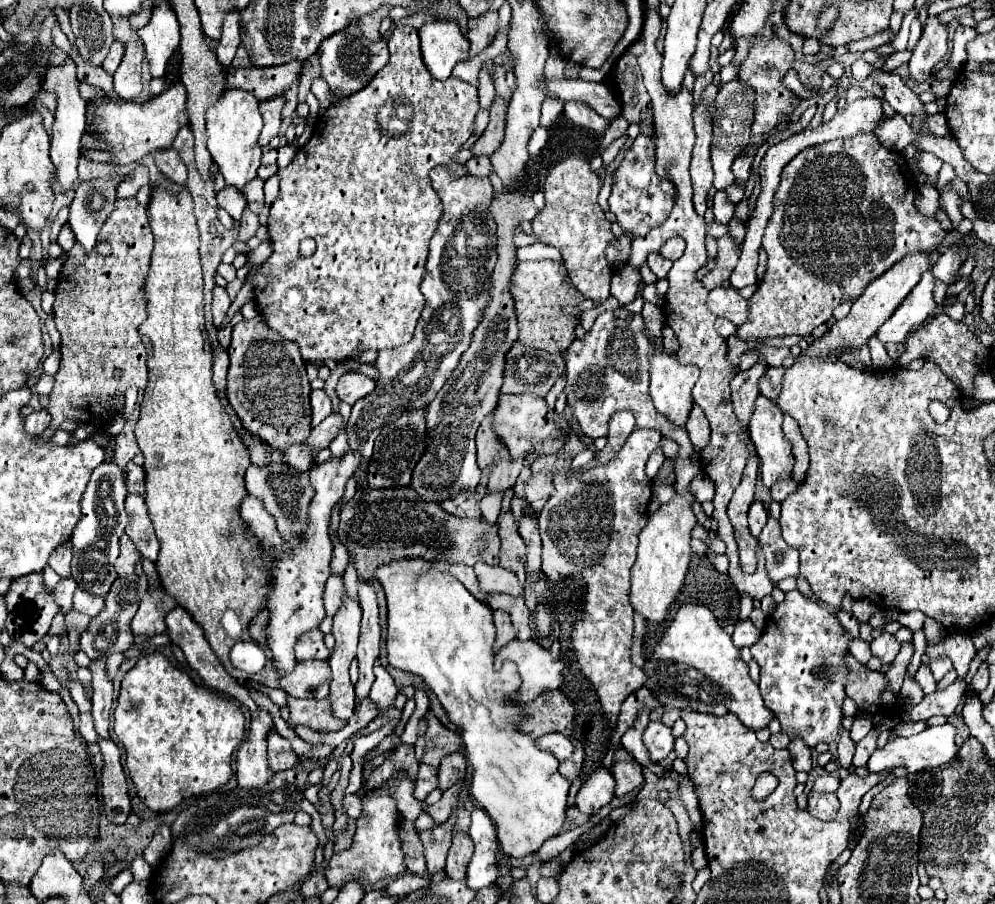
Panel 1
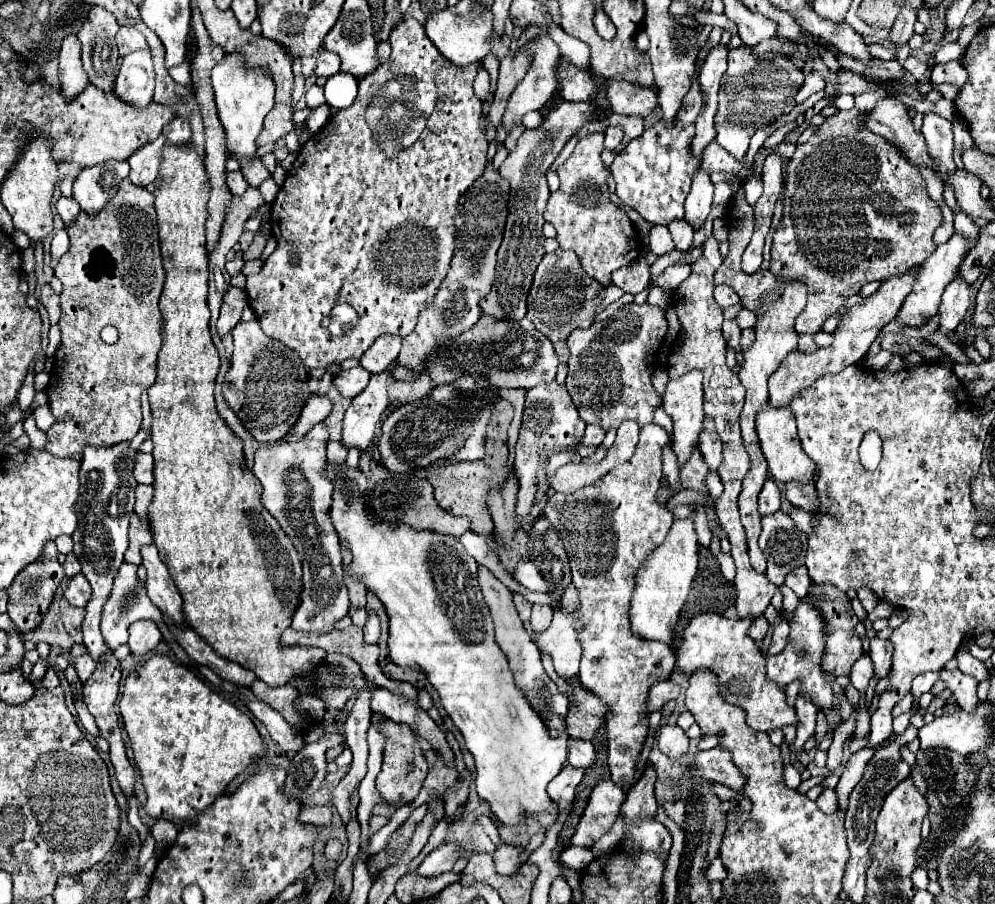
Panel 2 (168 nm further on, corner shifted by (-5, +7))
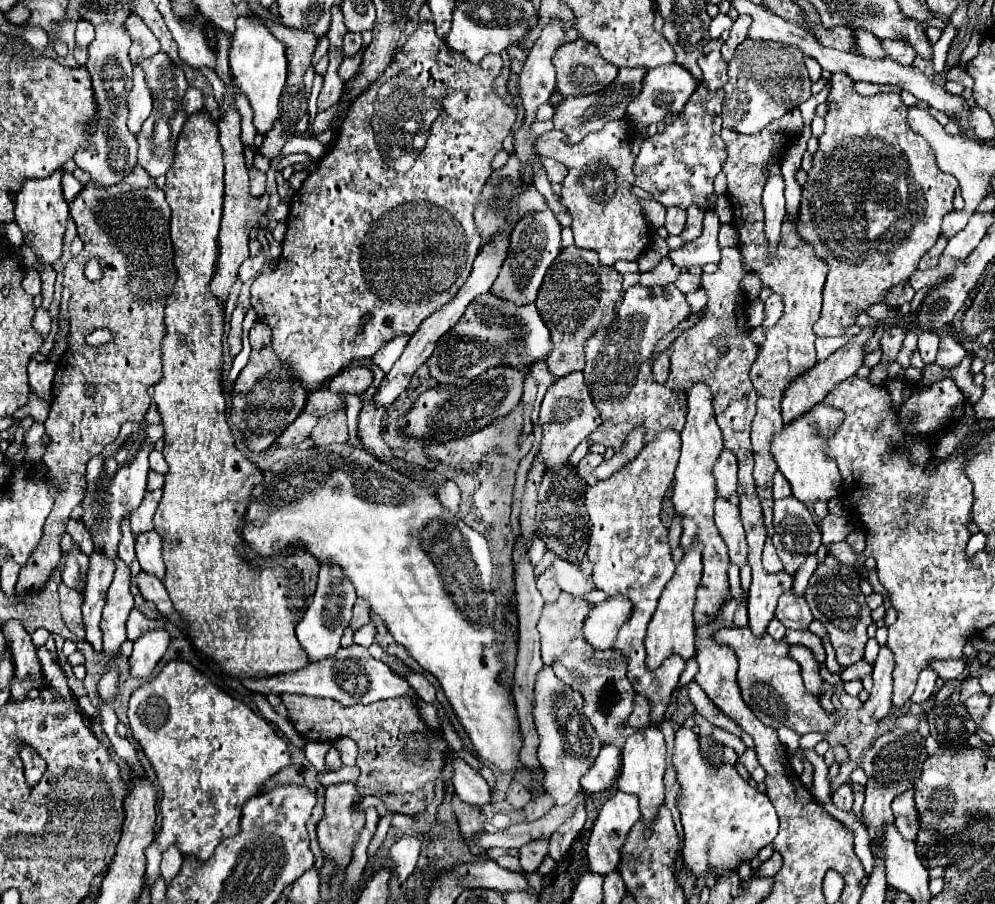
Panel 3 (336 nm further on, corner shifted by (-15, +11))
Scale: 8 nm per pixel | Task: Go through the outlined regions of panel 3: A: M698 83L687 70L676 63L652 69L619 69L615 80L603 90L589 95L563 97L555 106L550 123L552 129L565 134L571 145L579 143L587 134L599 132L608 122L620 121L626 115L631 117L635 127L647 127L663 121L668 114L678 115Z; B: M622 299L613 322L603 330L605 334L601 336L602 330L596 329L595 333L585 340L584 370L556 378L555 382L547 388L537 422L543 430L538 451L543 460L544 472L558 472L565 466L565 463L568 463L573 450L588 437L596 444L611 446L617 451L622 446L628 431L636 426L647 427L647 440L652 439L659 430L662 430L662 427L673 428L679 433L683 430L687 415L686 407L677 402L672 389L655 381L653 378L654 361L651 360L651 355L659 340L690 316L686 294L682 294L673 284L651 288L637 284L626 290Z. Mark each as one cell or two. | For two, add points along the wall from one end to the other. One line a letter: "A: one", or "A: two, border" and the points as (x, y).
A: two, border (647, 69), (643, 74), (637, 96), (626, 106), (626, 114)
B: two, border (582, 371), (584, 383), (600, 418), (600, 424), (590, 436)

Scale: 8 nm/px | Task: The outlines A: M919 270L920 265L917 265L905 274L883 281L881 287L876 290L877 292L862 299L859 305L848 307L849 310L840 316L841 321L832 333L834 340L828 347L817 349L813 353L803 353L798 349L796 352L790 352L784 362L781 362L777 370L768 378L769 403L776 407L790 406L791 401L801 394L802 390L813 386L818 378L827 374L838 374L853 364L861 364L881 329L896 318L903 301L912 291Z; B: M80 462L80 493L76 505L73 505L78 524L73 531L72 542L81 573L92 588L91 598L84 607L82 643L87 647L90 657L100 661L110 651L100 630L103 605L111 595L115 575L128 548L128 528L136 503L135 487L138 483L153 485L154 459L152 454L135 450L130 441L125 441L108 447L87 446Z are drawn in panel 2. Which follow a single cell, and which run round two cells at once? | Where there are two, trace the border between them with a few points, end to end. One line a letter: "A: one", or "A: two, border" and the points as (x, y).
A: one
B: two, border (137, 450), (133, 459), (132, 472), (137, 483)

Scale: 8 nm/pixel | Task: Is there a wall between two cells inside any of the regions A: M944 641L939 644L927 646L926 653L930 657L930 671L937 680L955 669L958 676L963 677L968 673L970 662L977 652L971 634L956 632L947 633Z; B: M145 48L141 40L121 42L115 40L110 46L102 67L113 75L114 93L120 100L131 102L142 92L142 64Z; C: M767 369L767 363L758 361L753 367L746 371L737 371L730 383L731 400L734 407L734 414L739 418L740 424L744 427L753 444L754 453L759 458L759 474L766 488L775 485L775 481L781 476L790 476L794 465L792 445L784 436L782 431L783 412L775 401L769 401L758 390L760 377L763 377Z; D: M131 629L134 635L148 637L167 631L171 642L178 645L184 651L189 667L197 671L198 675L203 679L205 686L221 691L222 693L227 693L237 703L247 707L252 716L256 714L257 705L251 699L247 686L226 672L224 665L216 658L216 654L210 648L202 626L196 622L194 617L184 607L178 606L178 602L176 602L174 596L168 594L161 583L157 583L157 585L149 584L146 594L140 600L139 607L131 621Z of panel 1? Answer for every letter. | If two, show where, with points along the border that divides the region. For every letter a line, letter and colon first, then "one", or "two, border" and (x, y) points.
A: two, border (930, 658), (943, 655), (951, 661), (953, 668)
B: two, border (124, 42), (124, 52), (113, 74)
C: two, border (760, 393), (754, 401), (746, 428)
D: two, border (177, 606), (163, 618), (167, 630)

